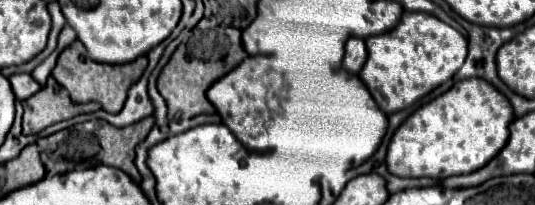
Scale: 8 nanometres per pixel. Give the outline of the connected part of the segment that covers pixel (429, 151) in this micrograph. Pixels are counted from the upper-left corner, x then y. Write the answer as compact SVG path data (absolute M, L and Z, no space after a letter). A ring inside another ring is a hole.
M460 79L444 95L414 111L396 129L388 147L388 169L398 177L446 179L450 175L472 173L500 153L510 137L508 125L512 121L510 101L496 87L484 79Z

